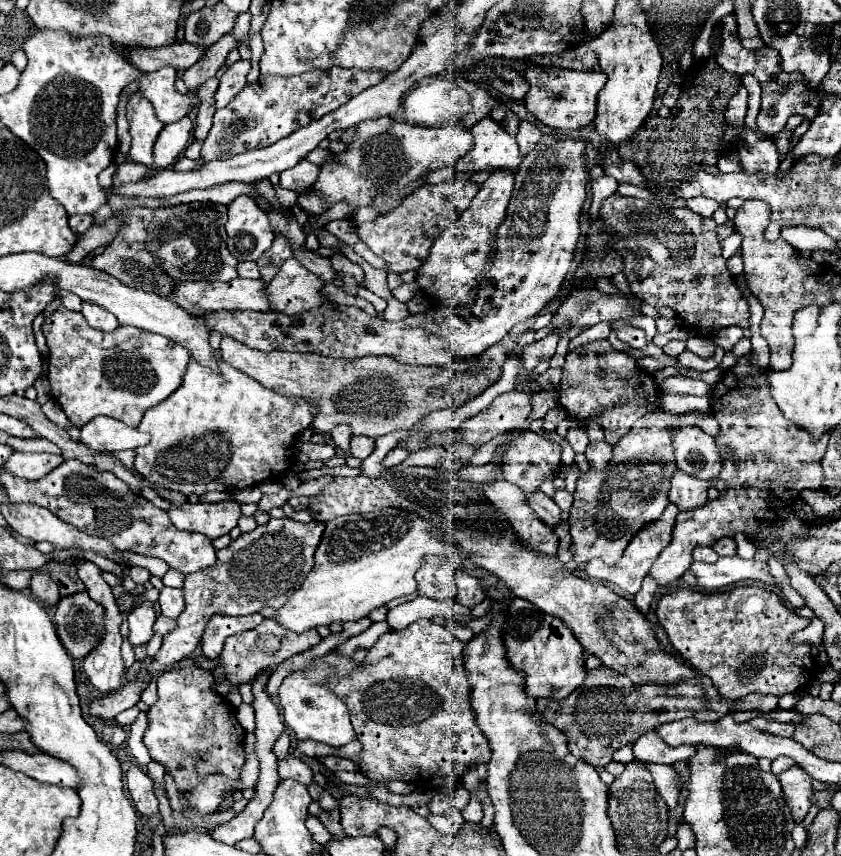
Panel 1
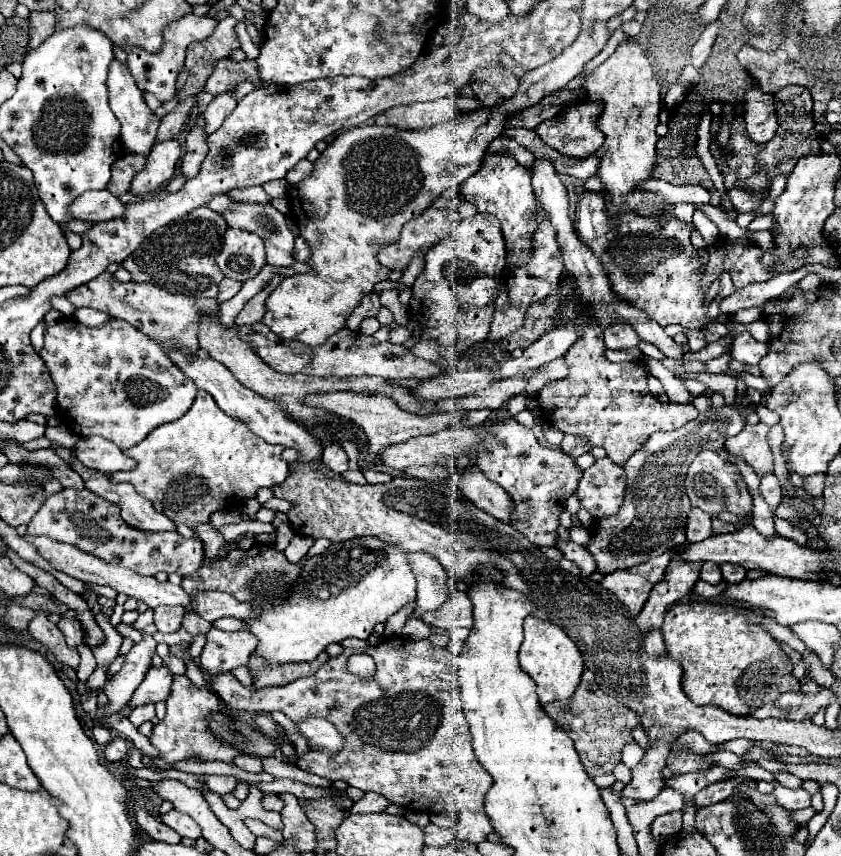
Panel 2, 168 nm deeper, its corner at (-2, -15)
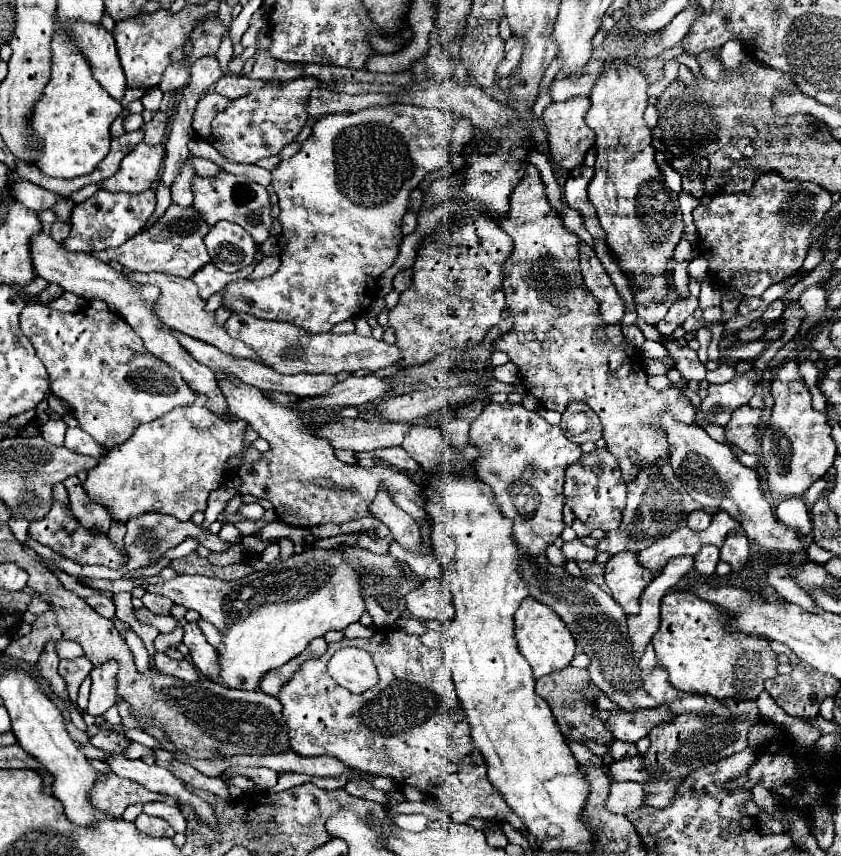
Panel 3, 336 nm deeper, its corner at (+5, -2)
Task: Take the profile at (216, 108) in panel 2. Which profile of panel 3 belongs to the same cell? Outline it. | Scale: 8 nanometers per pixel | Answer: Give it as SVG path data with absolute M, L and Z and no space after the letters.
M209 91L205 97L199 99L197 103L197 109L195 109L195 115L193 115L193 129L195 133L207 141L207 135L211 135L211 121L215 119L215 115L223 109L227 109L227 103L229 99L215 93L215 91Z

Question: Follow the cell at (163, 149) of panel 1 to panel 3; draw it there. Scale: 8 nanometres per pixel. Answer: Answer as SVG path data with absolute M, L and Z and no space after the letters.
M139 143L129 155L123 157L121 169L111 179L105 179L99 189L119 193L141 193L157 181L163 157L163 145L149 147L145 143Z

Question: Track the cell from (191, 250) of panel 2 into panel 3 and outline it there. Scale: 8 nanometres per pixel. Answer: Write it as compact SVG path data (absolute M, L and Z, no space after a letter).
M171 205L167 213L149 231L141 231L121 247L113 247L113 249L109 247L107 251L97 251L95 259L103 259L105 263L119 261L129 271L141 271L141 273L159 271L167 275L191 277L197 269L209 263L209 253L203 241L209 229L211 227L203 221L203 217L193 207L183 209L183 207Z

